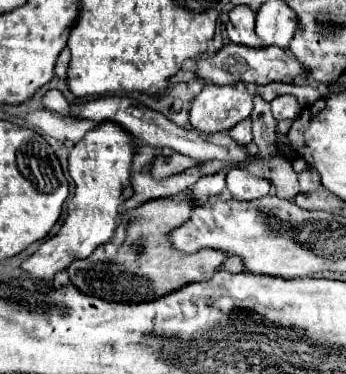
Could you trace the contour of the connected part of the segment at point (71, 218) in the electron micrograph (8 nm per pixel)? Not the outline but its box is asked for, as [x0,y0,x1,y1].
[20,123,134,283]

